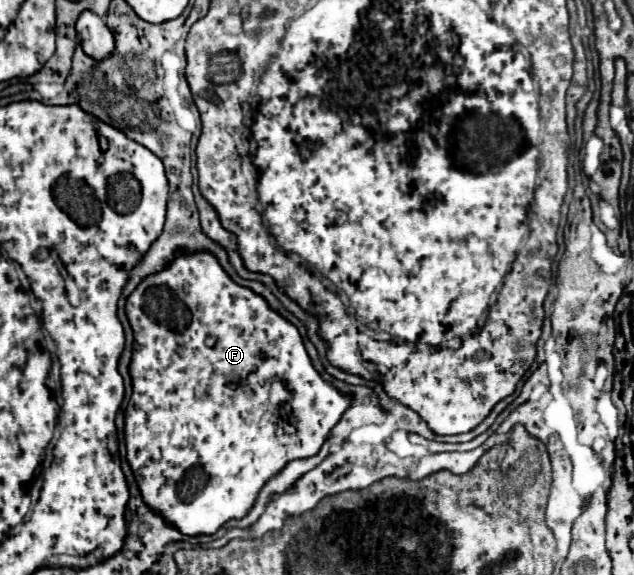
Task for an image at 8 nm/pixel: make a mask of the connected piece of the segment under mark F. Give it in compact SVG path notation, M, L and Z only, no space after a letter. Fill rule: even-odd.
M196 252L194 256L178 254L174 264L170 264L170 268L166 268L166 272L158 272L158 276L148 276L128 296L126 314L130 320L130 326L134 326L134 352L132 352L130 374L132 374L134 384L136 384L132 400L126 408L126 428L124 428L126 450L128 450L126 458L128 458L130 468L136 472L136 482L138 482L140 494L146 500L146 504L150 504L150 508L154 508L156 512L162 512L162 516L166 516L166 520L170 524L174 524L182 534L188 534L188 536L214 534L224 522L246 516L248 510L252 508L260 488L274 474L278 474L286 466L286 462L316 454L320 444L328 436L328 432L338 424L338 420L342 418L342 414L350 406L350 398L342 396L338 390L334 390L316 372L316 368L312 366L312 362L306 354L306 348L304 348L304 342L300 338L298 328L292 326L290 322L286 322L276 312L272 312L262 296L232 282L232 278L222 270L218 260L214 256L210 256L208 252ZM210 336L216 338L214 346L204 344L206 338L210 338ZM256 458L262 458L262 468L256 468ZM246 472L252 472L250 480L248 480Z

